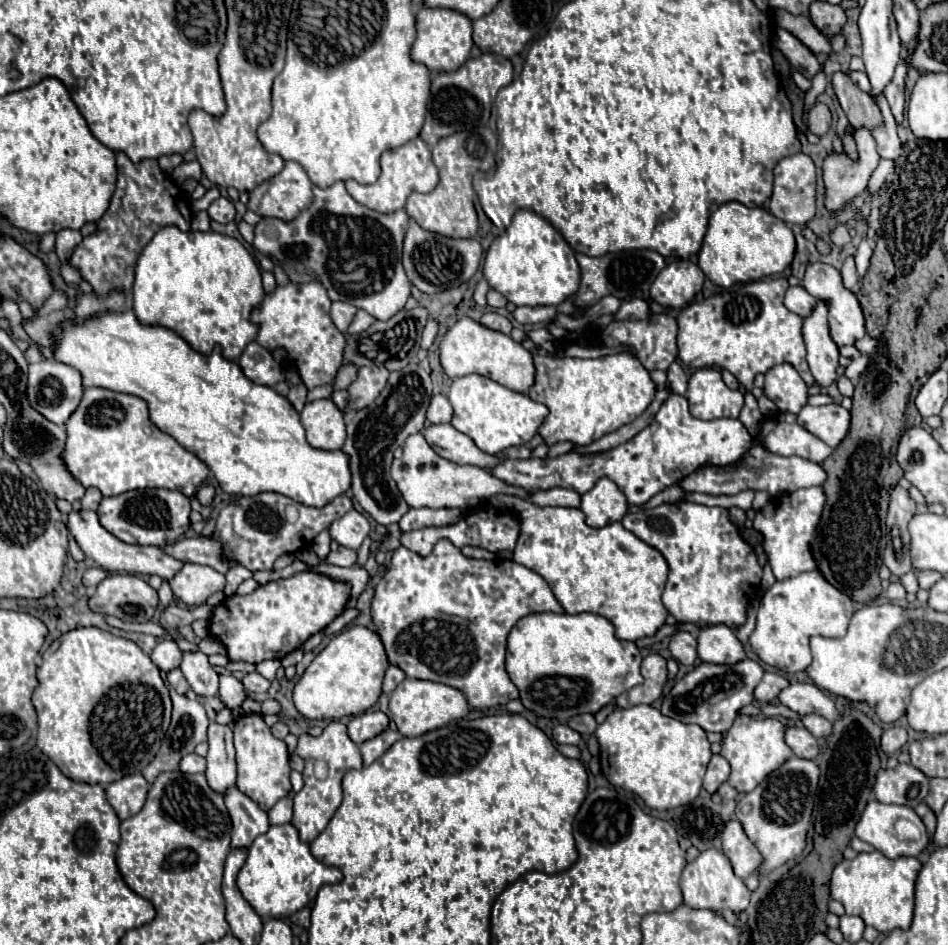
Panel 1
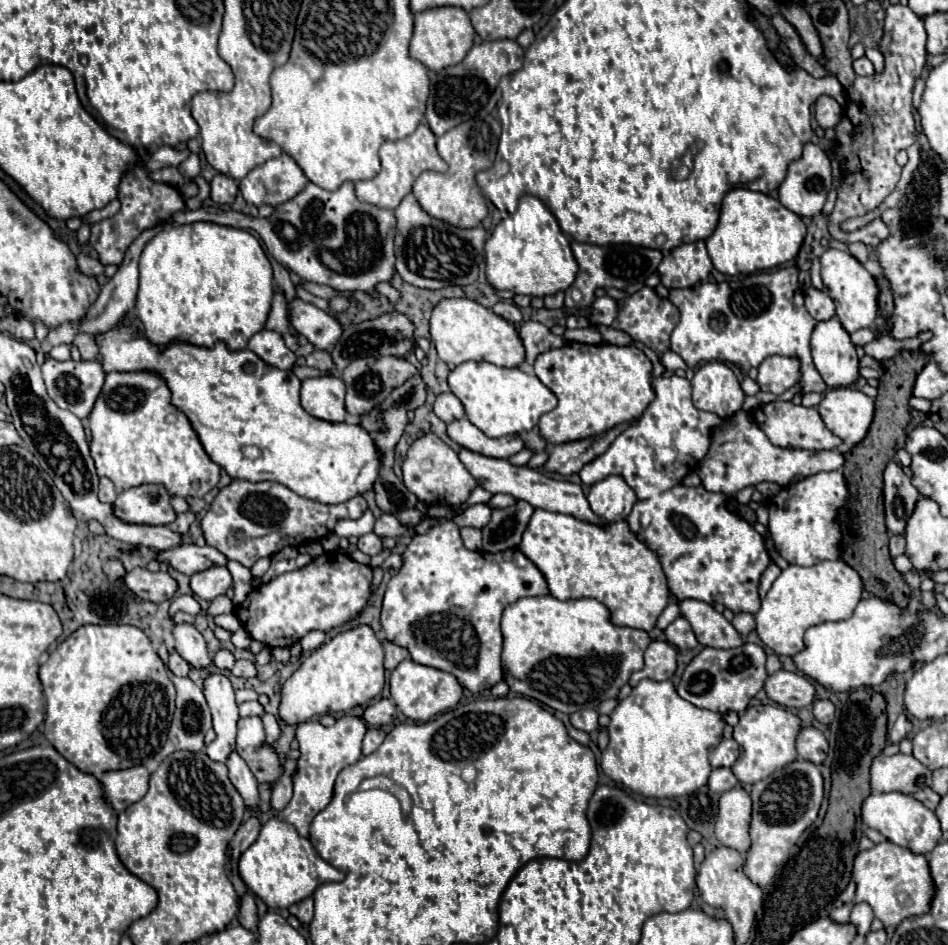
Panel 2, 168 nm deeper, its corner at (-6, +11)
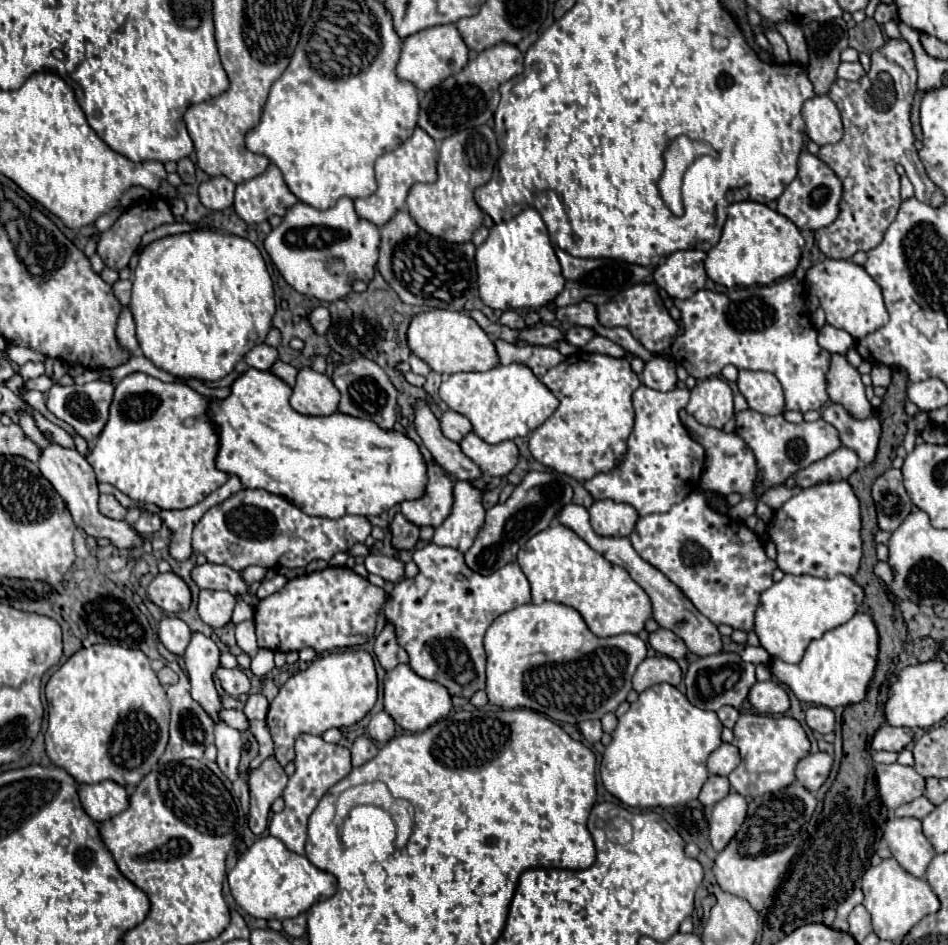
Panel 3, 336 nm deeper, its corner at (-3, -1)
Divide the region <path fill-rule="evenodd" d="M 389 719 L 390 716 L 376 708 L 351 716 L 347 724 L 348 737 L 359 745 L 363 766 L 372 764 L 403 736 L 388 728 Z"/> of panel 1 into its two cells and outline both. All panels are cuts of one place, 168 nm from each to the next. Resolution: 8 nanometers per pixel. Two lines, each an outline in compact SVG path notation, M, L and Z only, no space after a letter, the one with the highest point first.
M376 708L351 716L351 720L347 724L348 737L353 743L361 745L382 734L389 727L389 719L390 716Z
M386 728L382 734L374 737L374 739L361 743L359 749L362 754L363 766L372 764L381 755L384 755L402 736L399 731Z

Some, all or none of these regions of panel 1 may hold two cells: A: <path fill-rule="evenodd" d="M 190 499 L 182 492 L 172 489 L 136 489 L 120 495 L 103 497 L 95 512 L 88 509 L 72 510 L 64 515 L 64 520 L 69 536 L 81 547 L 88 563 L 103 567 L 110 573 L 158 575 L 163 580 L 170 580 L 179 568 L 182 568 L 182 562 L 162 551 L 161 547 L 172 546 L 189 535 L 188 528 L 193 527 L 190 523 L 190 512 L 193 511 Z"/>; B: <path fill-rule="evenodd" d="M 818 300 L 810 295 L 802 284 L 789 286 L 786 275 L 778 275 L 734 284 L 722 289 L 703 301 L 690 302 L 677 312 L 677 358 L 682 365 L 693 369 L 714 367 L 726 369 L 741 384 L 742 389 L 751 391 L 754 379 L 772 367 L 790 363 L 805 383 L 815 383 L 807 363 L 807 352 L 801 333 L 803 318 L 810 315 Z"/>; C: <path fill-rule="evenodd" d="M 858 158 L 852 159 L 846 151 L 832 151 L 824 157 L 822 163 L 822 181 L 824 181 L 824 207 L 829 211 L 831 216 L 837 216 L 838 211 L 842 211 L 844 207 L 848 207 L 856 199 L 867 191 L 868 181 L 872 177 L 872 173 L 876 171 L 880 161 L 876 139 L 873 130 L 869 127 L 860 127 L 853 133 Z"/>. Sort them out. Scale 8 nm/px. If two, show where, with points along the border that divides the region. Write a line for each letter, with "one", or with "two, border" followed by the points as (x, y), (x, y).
A: two, border (95, 511), (98, 521), (122, 541), (160, 547)
B: two, border (788, 285), (783, 294), (782, 302), (789, 310), (803, 317)
C: one

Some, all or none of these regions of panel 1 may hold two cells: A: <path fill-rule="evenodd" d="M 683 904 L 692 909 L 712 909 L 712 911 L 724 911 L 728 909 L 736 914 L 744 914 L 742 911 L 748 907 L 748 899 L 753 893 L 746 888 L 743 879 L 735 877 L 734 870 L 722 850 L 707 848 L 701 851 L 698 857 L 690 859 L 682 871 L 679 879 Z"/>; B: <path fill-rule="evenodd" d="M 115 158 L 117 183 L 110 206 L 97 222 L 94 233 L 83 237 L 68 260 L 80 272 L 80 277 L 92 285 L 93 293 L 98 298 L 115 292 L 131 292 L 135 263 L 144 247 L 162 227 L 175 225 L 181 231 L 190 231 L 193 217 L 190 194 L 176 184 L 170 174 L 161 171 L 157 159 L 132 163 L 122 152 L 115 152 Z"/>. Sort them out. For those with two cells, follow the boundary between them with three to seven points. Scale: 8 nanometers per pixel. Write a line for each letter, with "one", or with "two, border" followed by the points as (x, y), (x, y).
A: one
B: one

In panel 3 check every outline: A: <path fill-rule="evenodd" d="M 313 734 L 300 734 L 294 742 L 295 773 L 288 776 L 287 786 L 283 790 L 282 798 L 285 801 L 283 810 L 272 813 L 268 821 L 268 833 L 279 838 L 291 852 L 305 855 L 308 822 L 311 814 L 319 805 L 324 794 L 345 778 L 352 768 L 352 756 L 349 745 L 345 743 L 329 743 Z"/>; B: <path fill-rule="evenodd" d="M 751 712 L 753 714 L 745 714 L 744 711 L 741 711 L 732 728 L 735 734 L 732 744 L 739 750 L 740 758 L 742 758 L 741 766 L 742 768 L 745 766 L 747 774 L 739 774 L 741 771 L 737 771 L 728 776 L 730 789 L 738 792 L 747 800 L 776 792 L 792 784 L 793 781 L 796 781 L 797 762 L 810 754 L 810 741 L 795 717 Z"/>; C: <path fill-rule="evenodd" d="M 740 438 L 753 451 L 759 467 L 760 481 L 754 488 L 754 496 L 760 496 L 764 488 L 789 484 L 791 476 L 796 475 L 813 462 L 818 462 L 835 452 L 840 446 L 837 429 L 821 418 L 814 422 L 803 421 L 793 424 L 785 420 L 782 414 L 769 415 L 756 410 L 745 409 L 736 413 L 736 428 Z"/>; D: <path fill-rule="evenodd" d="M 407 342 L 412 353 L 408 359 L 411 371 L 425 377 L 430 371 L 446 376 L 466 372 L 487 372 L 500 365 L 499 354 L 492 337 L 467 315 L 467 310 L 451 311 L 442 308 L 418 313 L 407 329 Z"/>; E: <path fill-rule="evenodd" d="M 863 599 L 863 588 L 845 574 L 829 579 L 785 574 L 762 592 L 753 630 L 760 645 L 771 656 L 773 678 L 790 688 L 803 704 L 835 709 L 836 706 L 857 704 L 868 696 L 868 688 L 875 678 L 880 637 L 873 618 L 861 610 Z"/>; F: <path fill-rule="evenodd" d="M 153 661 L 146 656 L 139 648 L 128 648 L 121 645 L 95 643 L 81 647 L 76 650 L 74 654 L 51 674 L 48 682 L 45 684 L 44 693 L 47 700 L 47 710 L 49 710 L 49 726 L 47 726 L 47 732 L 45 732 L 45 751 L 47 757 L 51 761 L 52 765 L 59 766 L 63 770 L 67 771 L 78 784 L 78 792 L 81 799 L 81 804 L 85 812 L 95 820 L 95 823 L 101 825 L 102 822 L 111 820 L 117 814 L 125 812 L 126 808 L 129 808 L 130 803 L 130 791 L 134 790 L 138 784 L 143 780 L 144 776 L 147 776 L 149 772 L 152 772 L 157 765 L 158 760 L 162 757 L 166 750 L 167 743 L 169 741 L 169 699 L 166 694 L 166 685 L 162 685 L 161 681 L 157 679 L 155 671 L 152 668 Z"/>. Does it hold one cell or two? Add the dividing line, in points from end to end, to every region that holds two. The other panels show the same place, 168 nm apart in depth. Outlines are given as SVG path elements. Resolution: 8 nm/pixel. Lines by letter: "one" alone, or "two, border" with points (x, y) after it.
A: one
B: one
C: one
D: two, border (412, 355), (415, 354), (420, 357), (430, 370)
E: two, border (860, 610), (846, 622), (813, 639), (797, 663), (788, 663), (778, 657), (771, 658)
F: two, border (78, 785), (112, 779), (130, 790)

